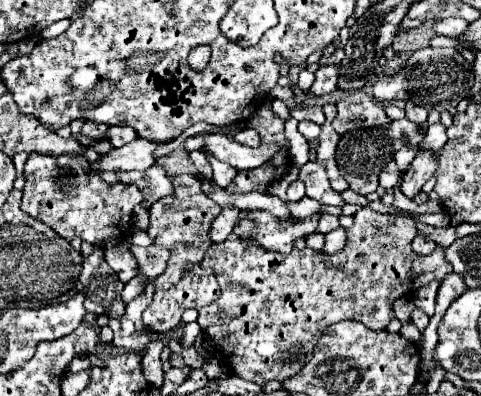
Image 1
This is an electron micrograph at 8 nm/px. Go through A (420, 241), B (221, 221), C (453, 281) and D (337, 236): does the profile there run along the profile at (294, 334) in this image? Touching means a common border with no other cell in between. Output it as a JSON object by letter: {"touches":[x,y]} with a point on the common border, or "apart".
{"A":{"touches":[419,254]},"B":{"touches":[223,240]},"C":{"touches":[444,277]},"D":{"touches":[340,249]}}

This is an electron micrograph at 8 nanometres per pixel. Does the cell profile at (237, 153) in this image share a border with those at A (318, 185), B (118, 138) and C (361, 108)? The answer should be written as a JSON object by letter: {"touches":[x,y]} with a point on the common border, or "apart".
{"A":"apart","B":"apart","C":"apart"}

